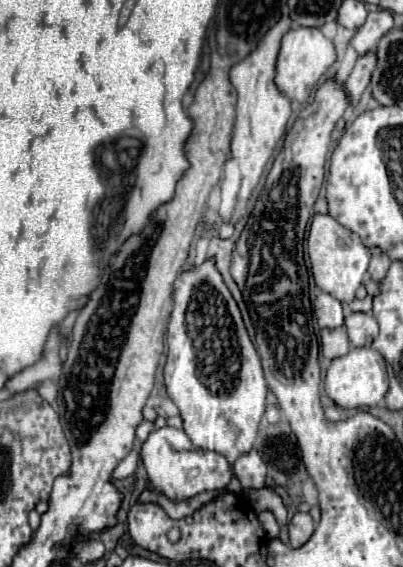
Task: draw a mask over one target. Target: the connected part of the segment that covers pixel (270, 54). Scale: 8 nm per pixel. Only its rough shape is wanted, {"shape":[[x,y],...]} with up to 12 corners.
{"shape":[[291,18],[231,68],[237,120],[221,184],[223,222],[247,210],[285,134],[291,100],[273,84]]}

